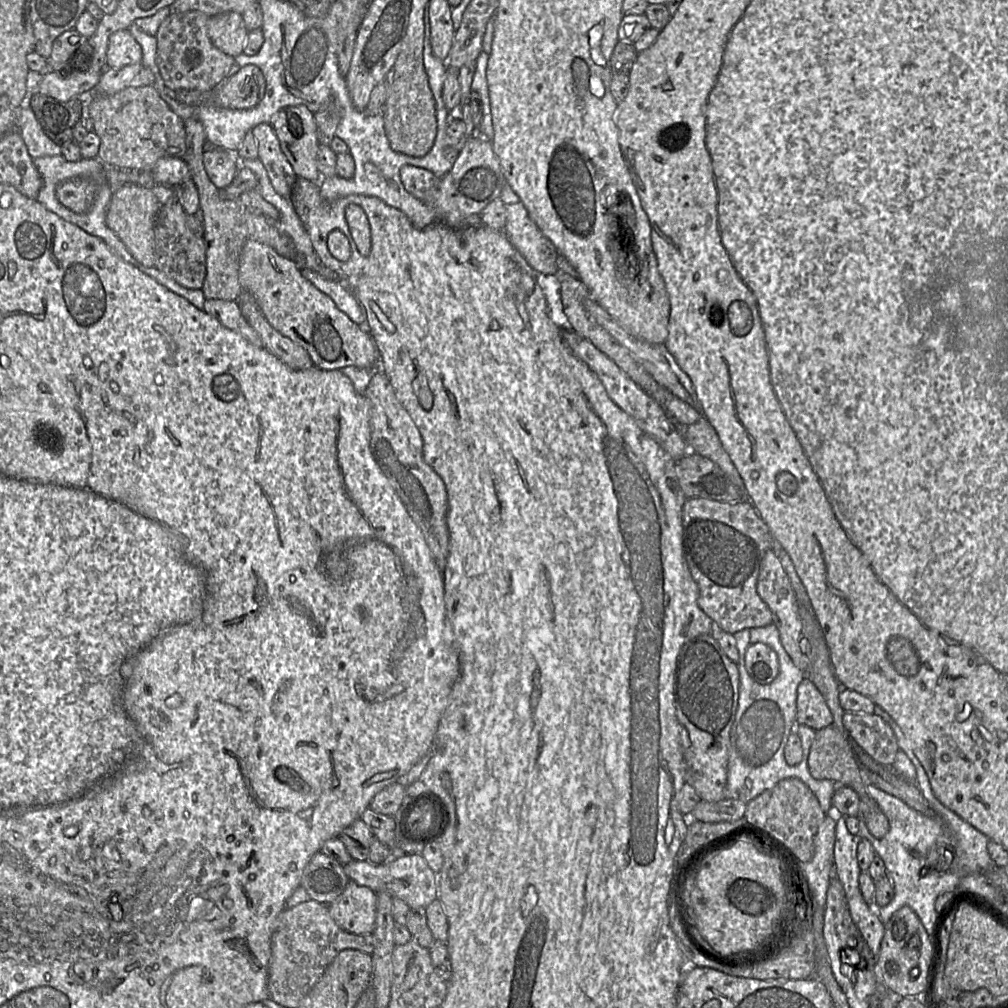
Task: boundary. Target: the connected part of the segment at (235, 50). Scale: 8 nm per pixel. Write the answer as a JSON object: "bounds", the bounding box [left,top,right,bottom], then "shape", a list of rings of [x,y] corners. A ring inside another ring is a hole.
{"bounds":[208,12,248,57],"shape":[[[223,12],[208,20],[208,36],[213,45],[233,57],[243,53],[248,32],[238,12]]]}

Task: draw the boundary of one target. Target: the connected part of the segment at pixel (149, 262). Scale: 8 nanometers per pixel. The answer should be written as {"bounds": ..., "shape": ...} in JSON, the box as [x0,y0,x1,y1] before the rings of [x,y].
{"bounds":[105,184,161,268],"shape":[[[124,184],[117,187],[112,193],[105,217],[107,227],[124,243],[132,257],[146,268],[156,266],[154,226],[161,208],[150,187],[152,186],[135,184]]]}

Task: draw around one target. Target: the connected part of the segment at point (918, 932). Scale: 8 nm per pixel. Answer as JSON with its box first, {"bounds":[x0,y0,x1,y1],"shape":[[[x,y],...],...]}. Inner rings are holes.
{"bounds":[875,906,935,997],"shape":[[[903,906],[885,924],[884,936],[875,964],[878,981],[901,997],[921,996],[927,985],[927,970],[935,947],[934,928],[929,934],[916,913],[909,906]]]}

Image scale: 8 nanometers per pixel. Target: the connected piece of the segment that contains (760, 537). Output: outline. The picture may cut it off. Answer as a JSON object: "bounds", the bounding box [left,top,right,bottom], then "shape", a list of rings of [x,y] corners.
{"bounds":[682,498,774,635],"shape":[[[687,498],[682,508],[682,523],[684,527],[684,547],[686,560],[692,578],[697,583],[699,589],[698,605],[701,610],[714,622],[714,625],[717,626],[718,631],[727,632],[733,635],[741,630],[770,625],[773,622],[772,613],[757,593],[757,580],[761,569],[761,563],[766,552],[774,549],[774,538],[771,535],[768,526],[758,515],[753,505],[748,500],[725,503],[703,498]]]}

